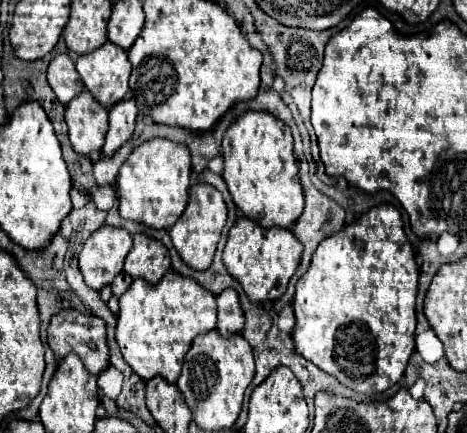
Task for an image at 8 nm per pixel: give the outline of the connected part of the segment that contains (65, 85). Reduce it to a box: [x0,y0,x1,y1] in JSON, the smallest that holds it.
[48,53,82,103]

